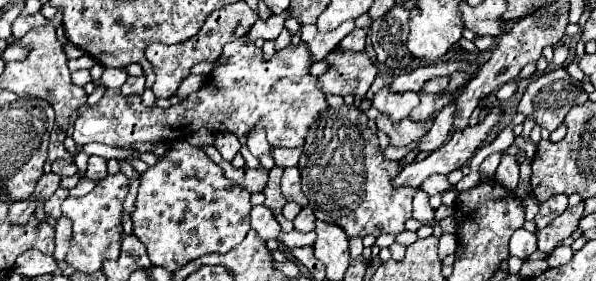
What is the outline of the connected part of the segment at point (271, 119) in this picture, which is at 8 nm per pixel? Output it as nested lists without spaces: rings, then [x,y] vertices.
[[[243,35],[223,47],[209,83],[185,97],[179,105],[167,109],[157,105],[147,107],[141,101],[141,95],[125,97],[119,89],[107,89],[93,107],[77,117],[73,141],[77,147],[91,141],[111,147],[131,147],[135,143],[159,143],[173,137],[181,139],[199,129],[209,129],[213,133],[229,131],[237,137],[247,137],[251,129],[261,127],[273,147],[303,147],[311,123],[315,123],[321,111],[329,107],[325,93],[317,87],[317,77],[309,73],[311,63],[313,55],[303,41],[297,47],[289,43],[265,61],[263,49],[249,43],[247,35]]]

